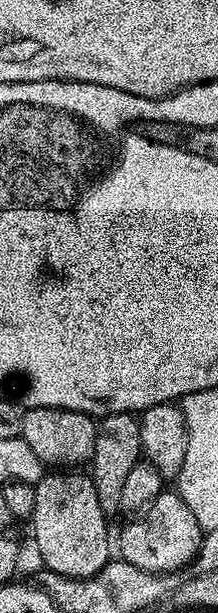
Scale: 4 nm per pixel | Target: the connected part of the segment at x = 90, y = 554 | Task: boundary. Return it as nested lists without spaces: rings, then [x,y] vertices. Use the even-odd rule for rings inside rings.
[[[54,470],[43,475],[35,490],[34,544],[42,555],[49,571],[87,580],[94,576],[112,559],[112,532],[108,517],[100,510],[100,498],[96,498],[96,486],[82,470]],[[68,471],[68,472],[60,472]]]

